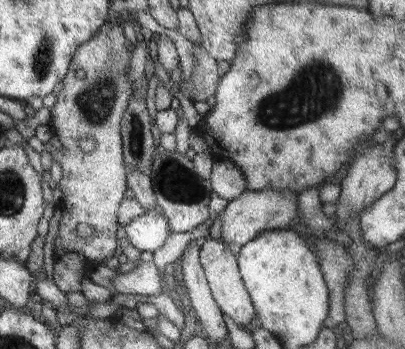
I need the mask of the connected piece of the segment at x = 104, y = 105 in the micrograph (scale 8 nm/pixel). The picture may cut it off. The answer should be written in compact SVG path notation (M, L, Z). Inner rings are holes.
M109 23L100 27L96 31L96 35L92 35L92 39L88 39L76 48L72 62L64 75L64 80L61 81L63 83L62 89L56 95L56 101L49 109L48 126L54 138L63 148L63 150L49 149L51 159L54 159L61 167L61 178L55 185L62 192L62 198L59 205L61 215L53 243L53 282L62 293L81 292L80 282L82 279L89 279L86 269L90 271L93 266L100 265L103 259L110 259L118 246L117 213L127 188L127 169L123 162L120 125L122 114L126 111L128 100L132 96L130 92L133 89L133 83L124 77L130 58L131 51L124 46L122 29L118 26L110 26ZM77 69L84 72L82 79L76 79L74 74ZM84 137L92 137L92 141L94 141L90 151L80 149L80 139L84 139ZM78 223L86 223L86 225L93 227L94 236L86 239L80 238L76 234Z

